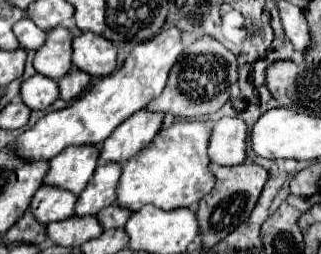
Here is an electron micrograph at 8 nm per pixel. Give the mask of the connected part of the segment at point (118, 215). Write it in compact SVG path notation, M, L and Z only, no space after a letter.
M110 205L98 213L98 221L104 229L124 227L126 221L130 219L130 215L132 215L132 211L126 211L124 207L118 207L118 205Z

